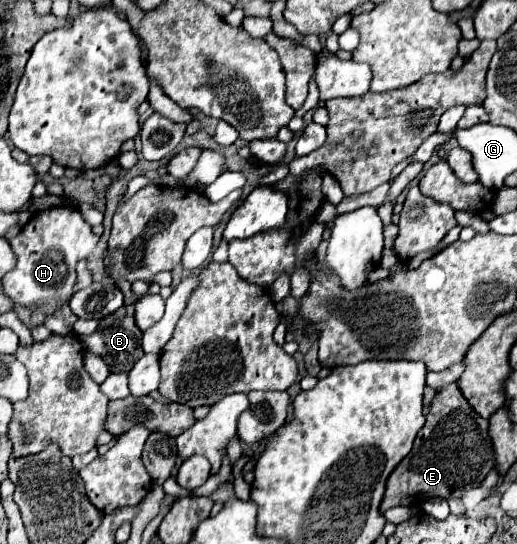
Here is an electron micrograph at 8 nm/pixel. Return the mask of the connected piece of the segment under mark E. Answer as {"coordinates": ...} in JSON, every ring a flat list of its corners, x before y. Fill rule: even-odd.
{"coordinates":[[452,382,438,390,430,404,426,424,416,436,412,452,388,478,380,512,386,512,394,506,412,508,430,498,460,498,470,488,480,486,492,468,494,450,488,438,488,420,474,412,456,382]]}

